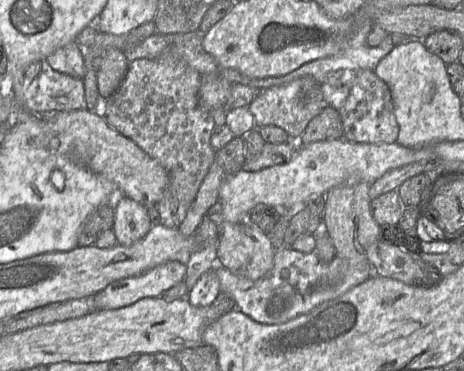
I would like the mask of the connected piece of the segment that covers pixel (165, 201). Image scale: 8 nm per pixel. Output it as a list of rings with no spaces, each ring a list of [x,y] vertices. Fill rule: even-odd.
[[[167,46],[155,59],[140,58],[130,62],[119,88],[102,103],[101,113],[108,124],[135,142],[165,168],[168,185],[163,197],[155,206],[160,216],[159,223],[167,228],[178,228],[182,223],[197,196],[201,183],[216,160],[217,151],[210,143],[216,124],[212,114],[199,104],[200,81],[201,75],[179,58],[173,47]]]

